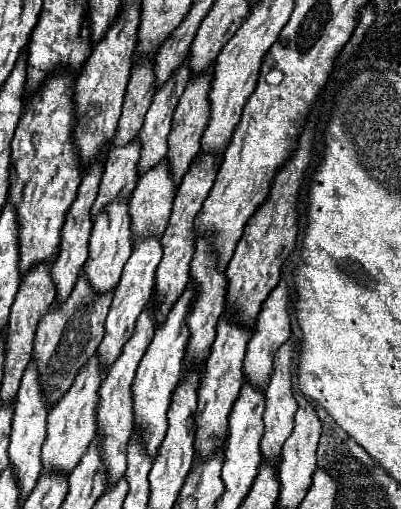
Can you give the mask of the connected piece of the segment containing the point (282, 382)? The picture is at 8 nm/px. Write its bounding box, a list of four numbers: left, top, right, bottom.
[261,341,297,461]

